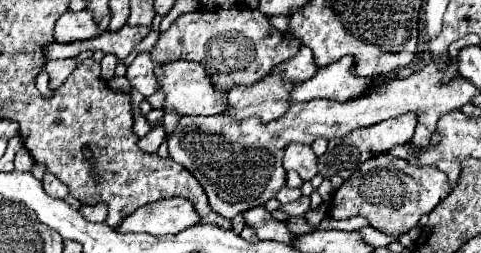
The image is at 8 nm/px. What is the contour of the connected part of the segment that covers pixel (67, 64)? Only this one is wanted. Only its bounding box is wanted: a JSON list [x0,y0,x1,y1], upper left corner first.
[44,51,93,86]

